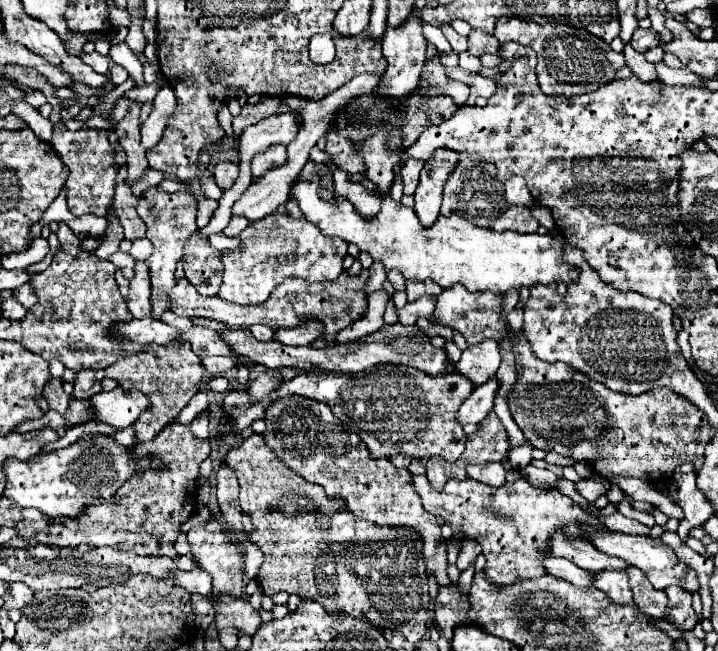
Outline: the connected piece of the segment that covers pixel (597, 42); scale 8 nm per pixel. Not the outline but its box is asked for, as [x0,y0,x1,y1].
[494,17,626,97]

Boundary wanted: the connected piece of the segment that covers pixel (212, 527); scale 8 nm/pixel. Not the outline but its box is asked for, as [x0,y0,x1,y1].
[188,521,244,601]

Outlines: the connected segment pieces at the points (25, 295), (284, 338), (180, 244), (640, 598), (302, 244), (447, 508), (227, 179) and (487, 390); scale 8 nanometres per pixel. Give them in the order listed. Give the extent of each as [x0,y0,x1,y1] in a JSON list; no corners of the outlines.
[[12,283,38,309],[274,327,316,345],[138,187,198,319],[628,567,668,619],[218,197,348,303],[414,469,610,587],[214,161,238,191],[458,379,498,425]]

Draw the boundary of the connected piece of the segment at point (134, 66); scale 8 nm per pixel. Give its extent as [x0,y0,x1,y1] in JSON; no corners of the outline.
[109,42,144,85]

